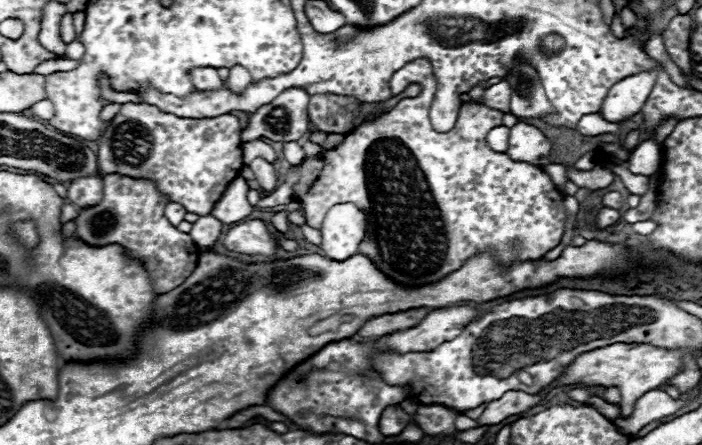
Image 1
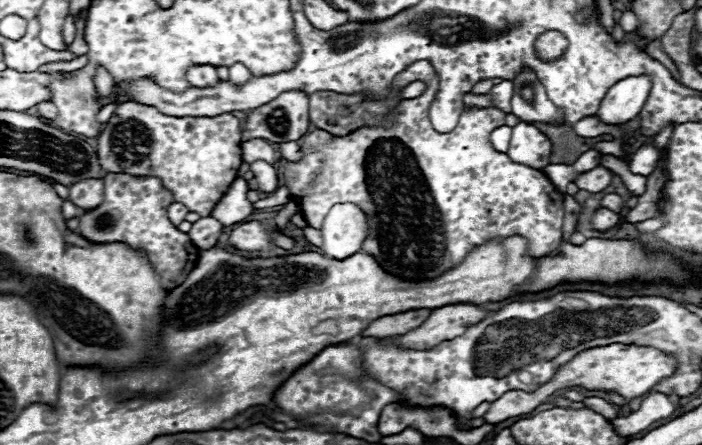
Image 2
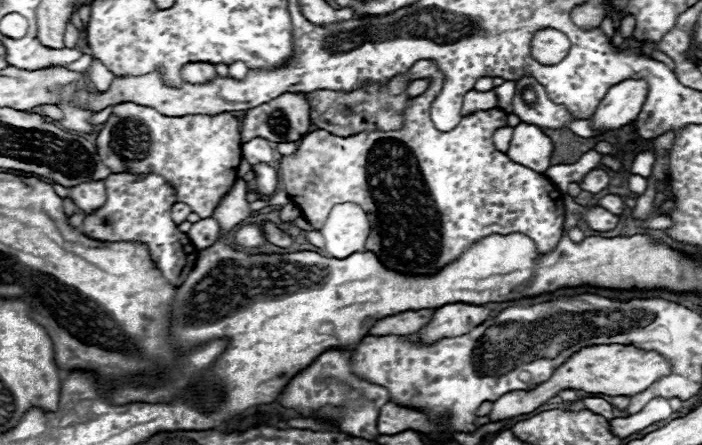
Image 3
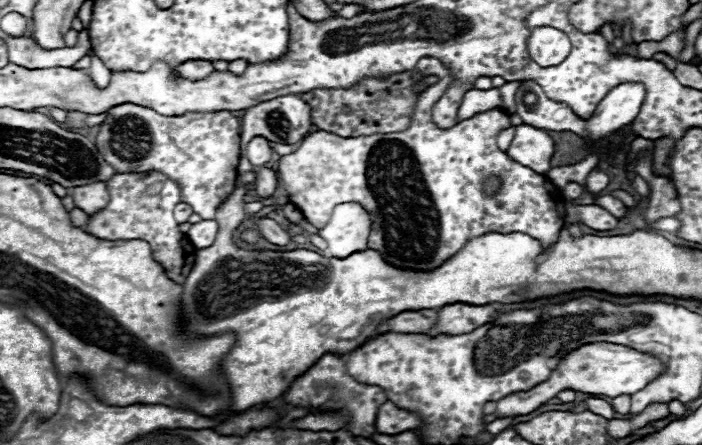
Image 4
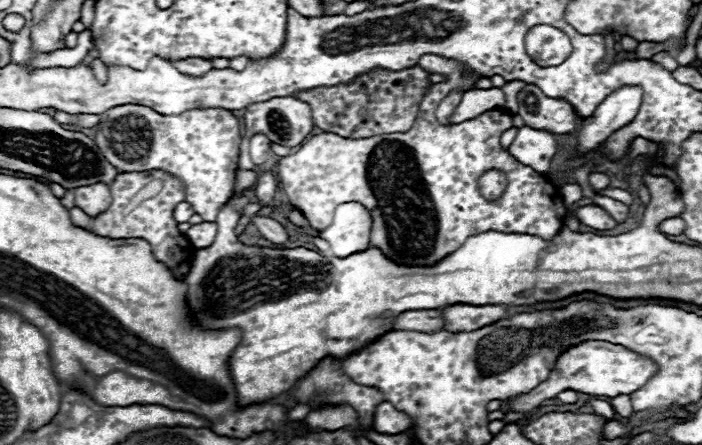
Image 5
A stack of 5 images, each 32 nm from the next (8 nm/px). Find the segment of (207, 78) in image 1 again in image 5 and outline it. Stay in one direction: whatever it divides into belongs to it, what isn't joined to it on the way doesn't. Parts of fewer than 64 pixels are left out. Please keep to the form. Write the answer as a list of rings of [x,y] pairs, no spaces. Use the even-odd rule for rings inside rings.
[[[186,58],[186,60],[178,60],[174,64],[182,74],[192,74],[192,76],[200,76],[200,74],[206,74],[208,70],[212,70],[212,62],[204,60],[204,58]]]

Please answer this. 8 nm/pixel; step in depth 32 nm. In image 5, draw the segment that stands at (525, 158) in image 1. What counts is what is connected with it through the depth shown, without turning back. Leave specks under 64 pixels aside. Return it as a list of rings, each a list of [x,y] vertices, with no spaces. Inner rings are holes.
[[[530,126],[518,128],[514,142],[508,152],[526,166],[532,166],[536,172],[546,174],[550,170],[550,160],[556,154],[556,140],[550,132],[536,130]]]

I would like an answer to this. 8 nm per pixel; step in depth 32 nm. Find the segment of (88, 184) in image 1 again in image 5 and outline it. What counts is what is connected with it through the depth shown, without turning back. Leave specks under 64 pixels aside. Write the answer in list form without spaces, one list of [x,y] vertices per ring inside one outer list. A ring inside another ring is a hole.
[[[96,182],[90,186],[74,188],[74,200],[76,200],[76,206],[82,208],[88,216],[96,216],[110,206],[112,196],[104,182]]]

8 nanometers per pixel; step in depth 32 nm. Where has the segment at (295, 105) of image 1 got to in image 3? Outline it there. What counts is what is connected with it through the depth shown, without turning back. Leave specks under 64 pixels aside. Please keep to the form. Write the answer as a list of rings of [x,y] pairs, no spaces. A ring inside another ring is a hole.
[[[288,92],[246,112],[242,124],[242,142],[252,138],[266,138],[270,142],[298,142],[310,132],[310,124],[310,106],[306,96],[300,92]]]

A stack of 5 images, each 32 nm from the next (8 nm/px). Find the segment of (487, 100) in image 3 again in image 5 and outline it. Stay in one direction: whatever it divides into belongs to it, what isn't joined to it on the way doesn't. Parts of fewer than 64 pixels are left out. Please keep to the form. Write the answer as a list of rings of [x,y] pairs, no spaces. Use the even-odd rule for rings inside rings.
[[[490,88],[490,90],[468,90],[464,92],[454,116],[452,116],[452,122],[462,122],[462,120],[468,120],[468,118],[474,118],[486,110],[492,110],[492,108],[502,108],[504,106],[504,92],[500,88]]]

